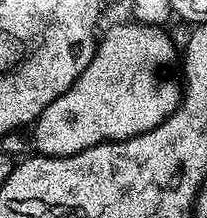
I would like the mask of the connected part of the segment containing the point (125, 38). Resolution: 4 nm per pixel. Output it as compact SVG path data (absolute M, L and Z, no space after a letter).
M128 19L122 23L115 23L110 26L111 30L107 34L98 38L95 54L89 63L89 67L85 67L85 71L81 71L81 75L77 80L71 84L69 91L65 91L53 103L49 103L49 107L45 107L45 111L41 111L41 115L33 122L33 130L35 129L35 149L36 154L45 157L72 157L81 151L85 151L94 145L100 145L106 141L124 141L130 137L141 135L145 131L153 131L153 127L157 127L165 119L169 119L169 115L173 115L176 109L181 104L181 85L175 77L171 74L171 68L176 68L177 53L175 57L175 45L171 42L171 37L166 32L166 28L158 25L149 25L138 19Z

